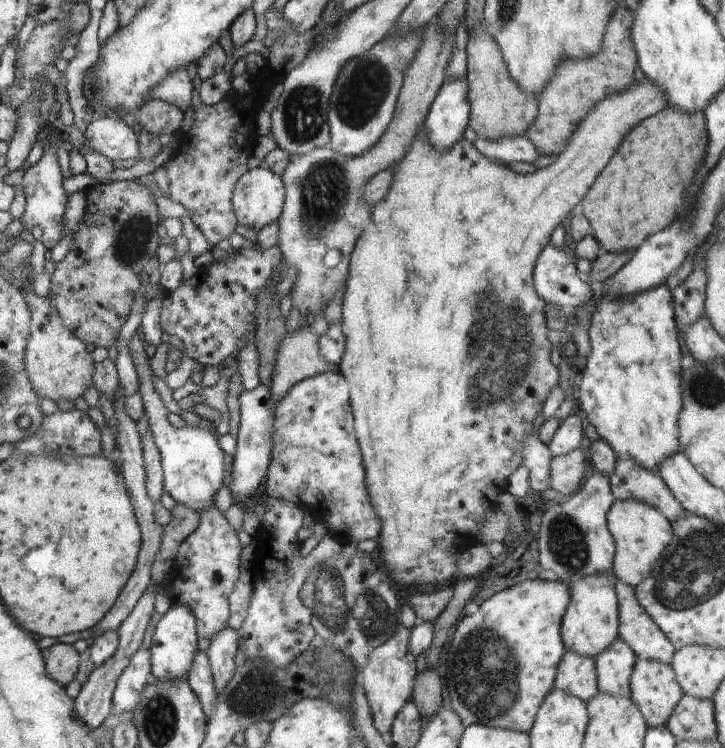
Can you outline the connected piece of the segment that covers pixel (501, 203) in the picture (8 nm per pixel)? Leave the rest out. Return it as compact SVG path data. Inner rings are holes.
M645 78L640 84L633 85L626 88L624 92L610 94L602 102L598 102L588 112L588 116L578 124L578 128L574 130L572 138L566 144L566 150L556 156L556 160L546 168L539 168L528 174L516 173L508 166L499 166L491 162L482 156L474 148L474 143L468 142L465 137L460 138L450 150L440 154L430 146L428 132L422 125L408 154L394 166L396 172L394 172L394 182L390 192L382 202L378 202L372 208L372 216L368 220L370 226L366 224L360 238L356 240L356 248L350 260L348 282L346 282L346 298L341 310L346 350L338 370L350 384L350 404L352 404L351 409L355 420L354 430L362 452L364 470L366 470L366 490L368 490L372 508L382 520L375 555L383 561L390 572L391 580L396 584L422 586L446 581L456 582L458 578L456 560L464 554L464 550L468 550L469 546L481 544L477 541L476 534L482 526L484 527L485 511L499 508L496 498L507 492L508 477L522 462L522 440L534 430L534 420L543 410L544 401L548 398L550 390L563 378L557 365L562 361L562 349L566 347L561 342L561 331L551 330L546 326L545 302L534 290L533 270L542 248L550 242L554 228L558 228L558 224L562 224L573 209L578 209L579 202L586 196L596 176L602 172L602 168L606 168L610 156L614 156L626 132L649 116L667 109L666 94L654 82ZM378 226L380 226L380 240L382 240L382 258L378 252ZM484 306L500 310L500 314L496 314L498 324L492 322L494 320L492 316L486 316L488 320L482 318Z

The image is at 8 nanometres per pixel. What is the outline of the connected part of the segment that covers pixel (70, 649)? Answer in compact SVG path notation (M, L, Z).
M57 643L45 648L44 656L45 668L49 676L66 688L78 672L78 662L81 662L81 656L78 656L74 646L66 643Z

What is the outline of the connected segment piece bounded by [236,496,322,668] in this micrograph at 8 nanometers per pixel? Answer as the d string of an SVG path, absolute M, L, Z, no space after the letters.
M268 497L264 516L262 516L261 527L255 535L255 552L253 554L254 564L250 566L253 574L253 592L246 612L246 618L240 629L236 631L240 650L250 660L266 658L278 668L286 668L292 660L296 660L298 654L302 654L312 638L316 636L314 627L311 626L312 610L306 608L300 600L300 590L308 574L314 566L322 564L322 560L316 560L314 556L302 557L300 545L296 539L297 531L302 527L303 512L296 504L287 500Z

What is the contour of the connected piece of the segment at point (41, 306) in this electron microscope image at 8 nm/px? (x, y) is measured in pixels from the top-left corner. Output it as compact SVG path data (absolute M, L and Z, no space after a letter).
M24 290L30 296L30 308L34 308L34 332L30 332L30 352L25 352L26 372L30 372L30 380L34 380L34 388L38 388L38 396L50 398L54 402L60 400L75 401L86 392L86 384L92 380L94 360L86 350L84 341L74 336L66 328L61 313L50 304L46 297L36 295L33 290Z

